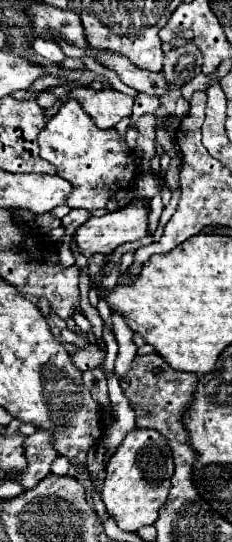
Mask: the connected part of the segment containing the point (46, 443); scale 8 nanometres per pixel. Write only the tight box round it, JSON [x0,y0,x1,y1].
[16,430,58,488]

